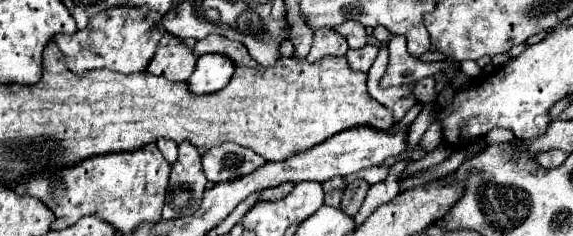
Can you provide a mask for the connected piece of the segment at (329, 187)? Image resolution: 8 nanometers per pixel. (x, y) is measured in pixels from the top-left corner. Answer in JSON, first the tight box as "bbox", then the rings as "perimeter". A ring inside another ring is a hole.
{"bbox":[322,177,346,207],"perimeter":[[[332,177],[332,179],[324,181],[322,189],[324,189],[324,205],[340,207],[340,201],[342,201],[344,191],[346,191],[344,177]]]}

